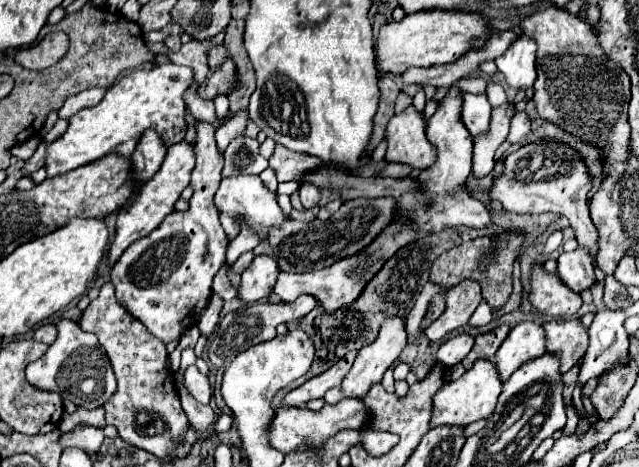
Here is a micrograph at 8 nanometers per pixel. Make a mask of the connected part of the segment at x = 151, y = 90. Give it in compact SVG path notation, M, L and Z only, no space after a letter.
M163 64L151 70L131 70L125 78L107 88L103 100L91 108L83 108L69 118L67 132L47 148L47 176L57 176L101 160L109 154L129 158L145 130L155 130L165 146L185 138L183 94L193 82L193 68L179 64Z

